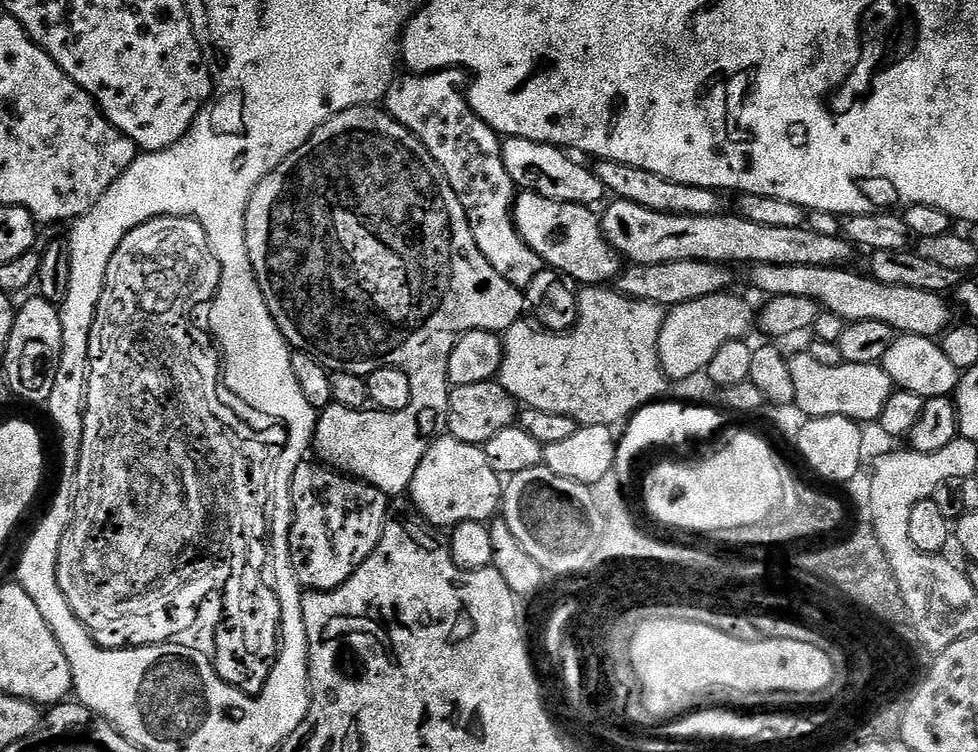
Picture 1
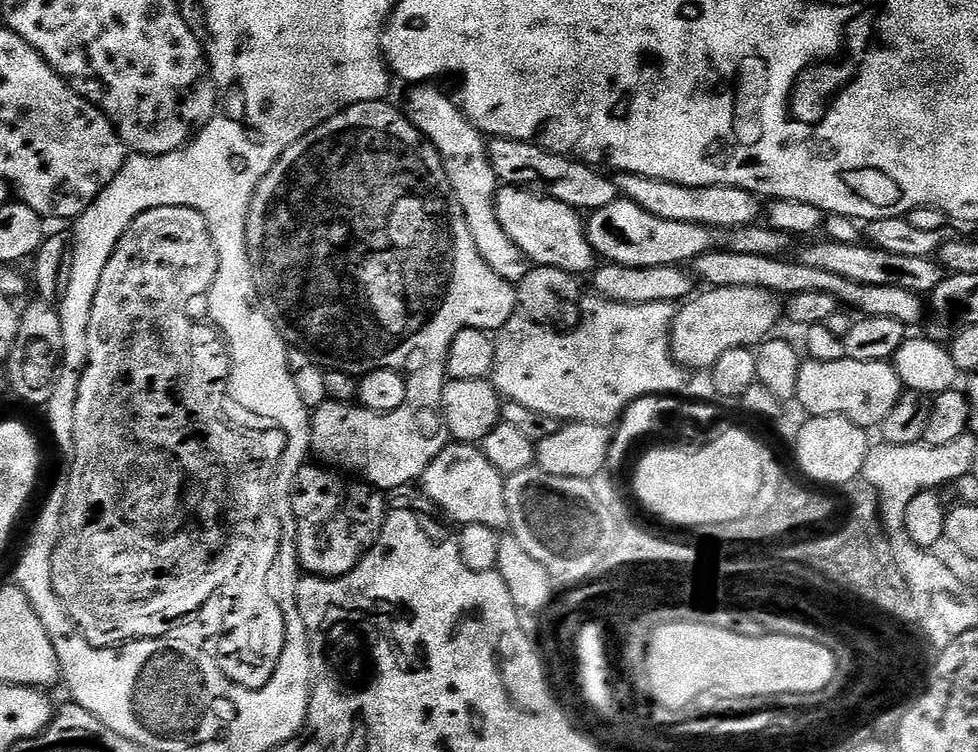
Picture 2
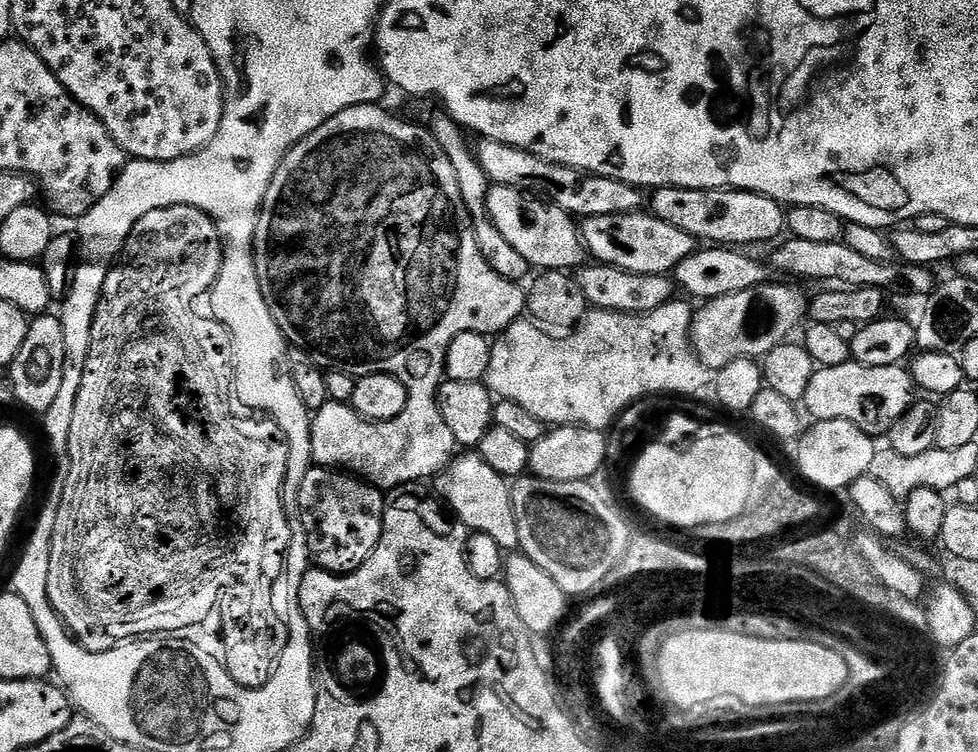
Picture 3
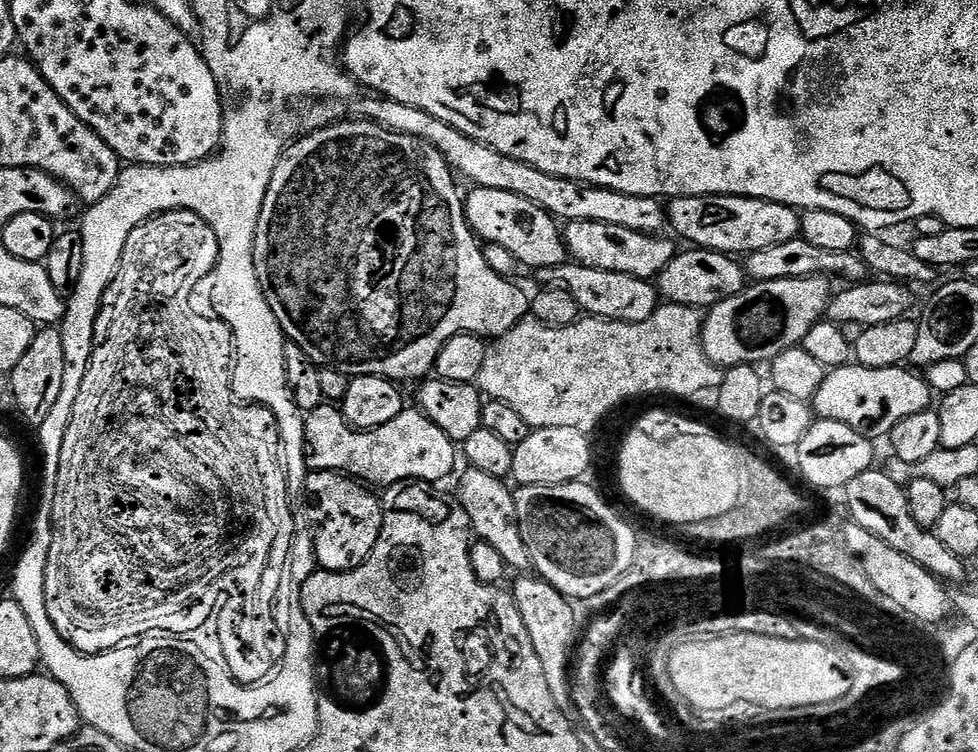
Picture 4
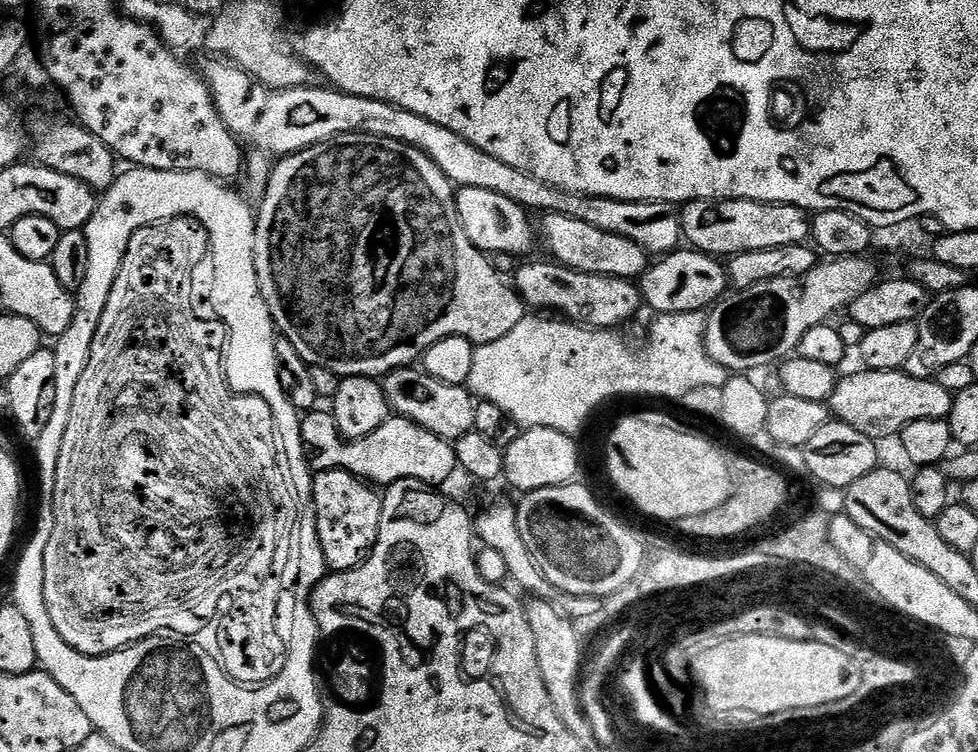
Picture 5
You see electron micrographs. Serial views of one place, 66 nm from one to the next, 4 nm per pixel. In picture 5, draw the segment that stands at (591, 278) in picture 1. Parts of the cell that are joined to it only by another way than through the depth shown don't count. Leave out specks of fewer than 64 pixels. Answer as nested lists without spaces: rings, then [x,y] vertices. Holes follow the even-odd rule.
[[[459,189],[456,209],[462,230],[466,230],[466,238],[470,238],[472,245],[482,253],[501,252],[513,258],[524,258],[520,256],[526,255],[535,246],[536,240],[538,244],[538,232],[532,229],[533,217],[529,209],[510,198],[504,198],[502,194],[494,194],[494,190]]]

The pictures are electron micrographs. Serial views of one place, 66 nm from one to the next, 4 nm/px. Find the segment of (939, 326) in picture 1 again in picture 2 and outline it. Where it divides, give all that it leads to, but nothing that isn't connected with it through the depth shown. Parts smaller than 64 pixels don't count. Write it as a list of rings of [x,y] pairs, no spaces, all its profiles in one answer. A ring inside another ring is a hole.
[[[707,252],[694,261],[694,272],[705,280],[708,288],[761,288],[775,292],[781,298],[791,298],[798,294],[830,294],[841,305],[855,310],[861,317],[894,318],[912,326],[925,319],[926,304],[917,293],[898,290],[898,286],[862,286],[850,282],[850,278],[838,278],[838,274],[826,274],[826,270],[813,270],[795,259],[762,254],[738,254],[737,252]]]

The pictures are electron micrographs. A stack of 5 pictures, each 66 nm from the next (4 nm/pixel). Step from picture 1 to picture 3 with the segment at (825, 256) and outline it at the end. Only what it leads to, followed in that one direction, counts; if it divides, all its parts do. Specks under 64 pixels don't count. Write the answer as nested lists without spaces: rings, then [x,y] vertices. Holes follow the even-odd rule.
[[[614,214],[602,218],[583,218],[578,224],[580,239],[587,255],[593,261],[609,264],[634,274],[675,273],[676,267],[692,252],[697,251],[698,242],[686,230],[670,226],[651,214]]]

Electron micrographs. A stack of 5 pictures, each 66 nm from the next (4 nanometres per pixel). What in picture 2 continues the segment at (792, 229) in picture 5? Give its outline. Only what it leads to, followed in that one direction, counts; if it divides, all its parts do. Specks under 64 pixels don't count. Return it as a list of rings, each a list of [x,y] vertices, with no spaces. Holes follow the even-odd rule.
[[[629,172],[615,173],[614,179],[616,191],[623,199],[642,206],[642,210],[646,210],[646,214],[654,214],[654,218],[666,218],[666,222],[688,222],[707,228],[751,228],[762,216],[761,201],[741,188],[724,188],[721,184],[691,188]]]

